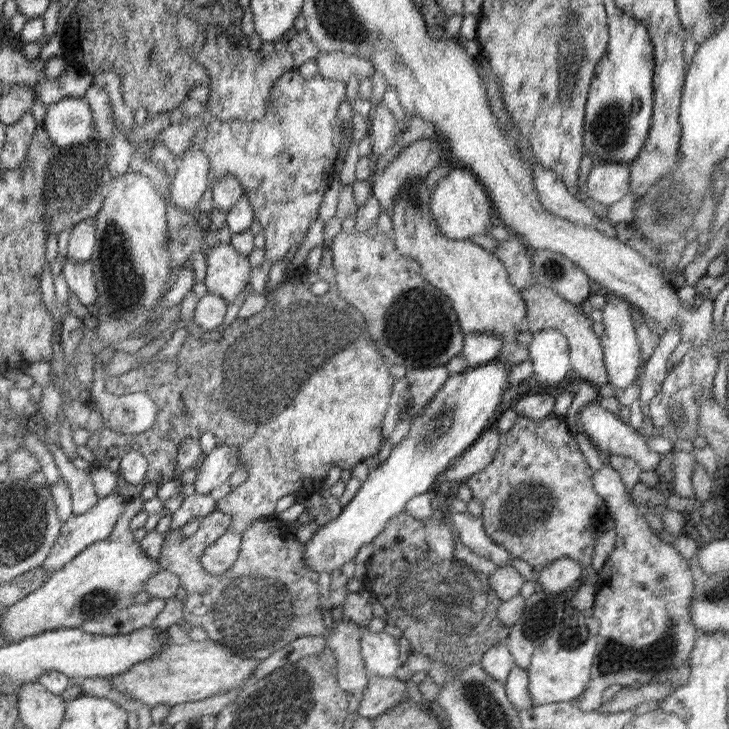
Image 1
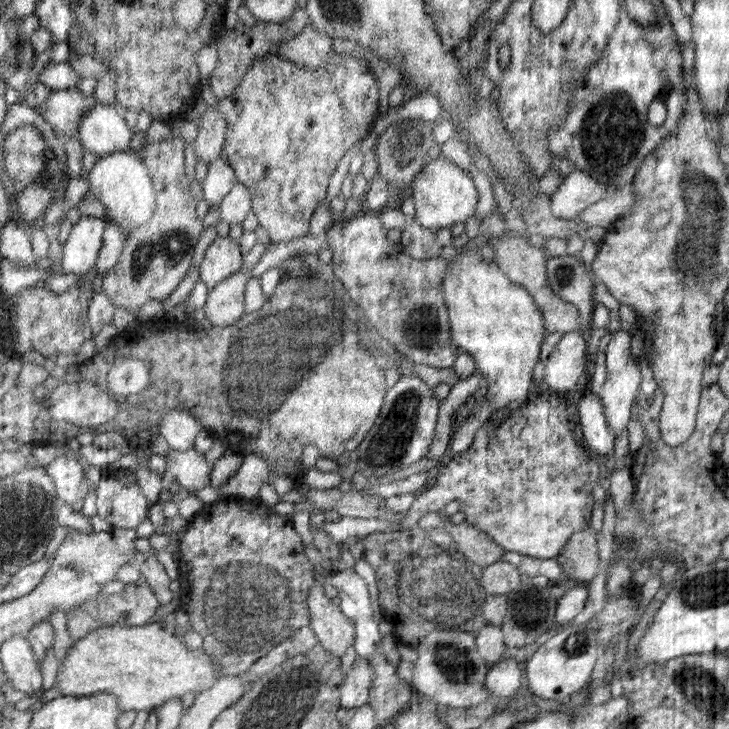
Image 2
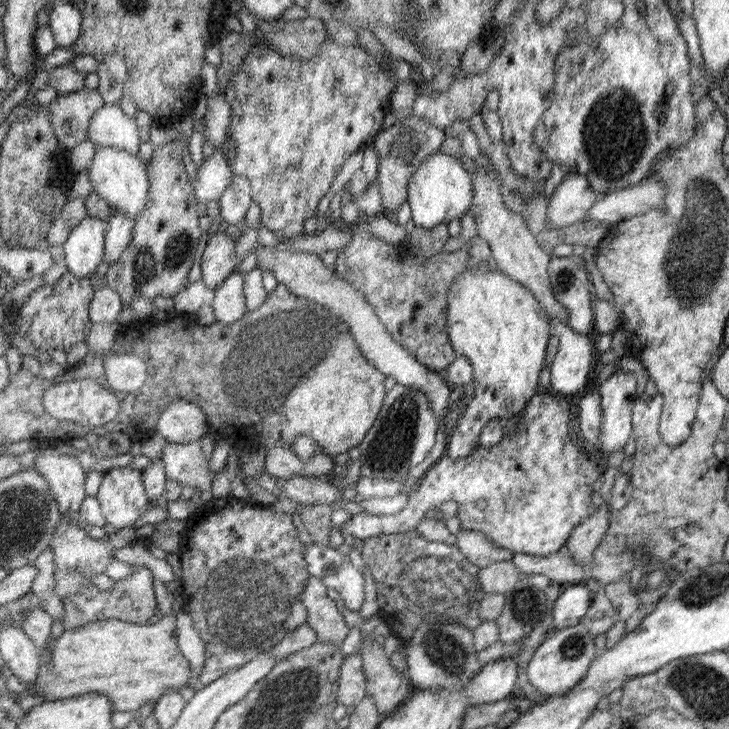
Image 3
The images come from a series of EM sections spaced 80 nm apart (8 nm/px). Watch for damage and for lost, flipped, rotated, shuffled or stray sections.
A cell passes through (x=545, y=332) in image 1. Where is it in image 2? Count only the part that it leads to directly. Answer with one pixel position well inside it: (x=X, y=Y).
(x=567, y=364)

